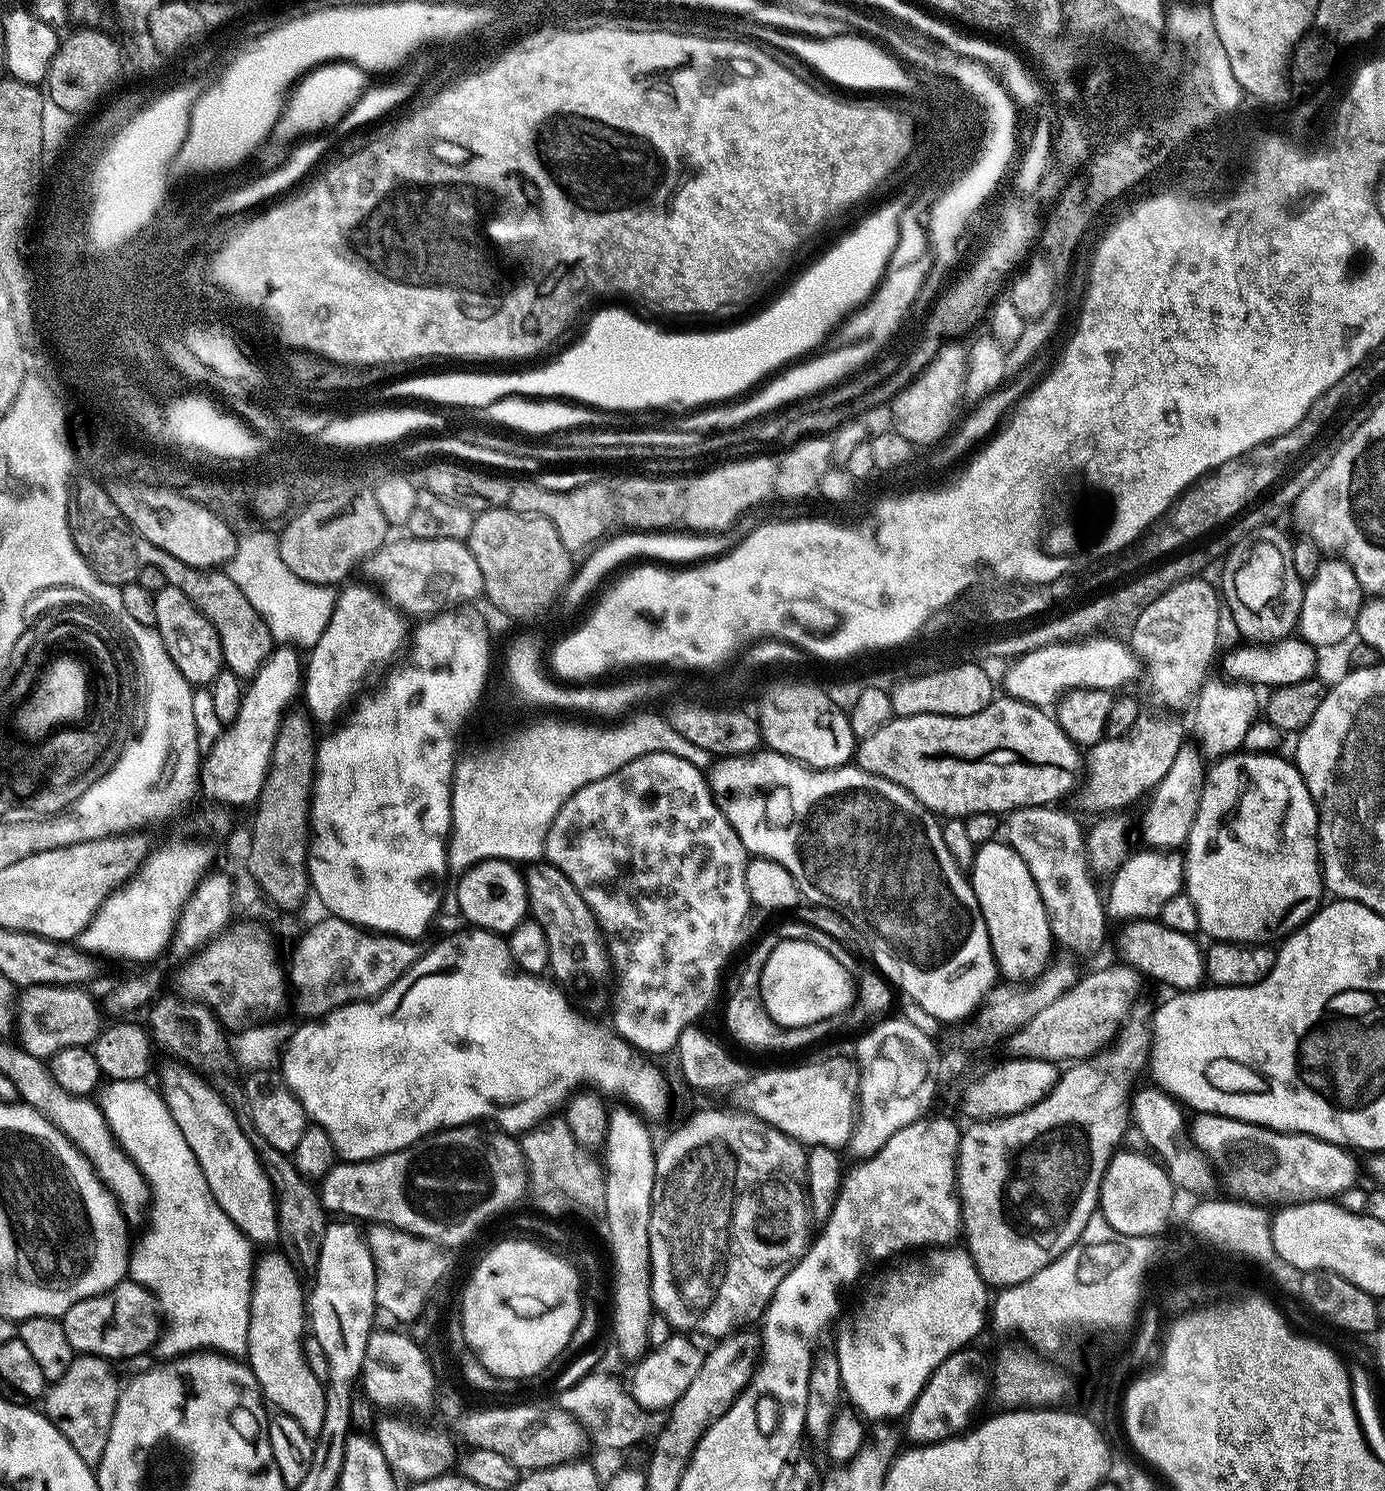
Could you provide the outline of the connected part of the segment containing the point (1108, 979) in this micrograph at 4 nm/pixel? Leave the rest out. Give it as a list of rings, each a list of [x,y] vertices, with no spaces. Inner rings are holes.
[[[1115,962],[1109,968],[1097,972],[1085,971],[1076,985],[1062,998],[1057,998],[1046,1010],[1034,1014],[1026,1026],[1008,1037],[1006,1047],[1013,1057],[1029,1056],[1039,1060],[1079,1062],[1091,1058],[1108,1047],[1116,1039],[1121,1024],[1128,1019],[1132,1003],[1141,995],[1142,977],[1135,968],[1123,962]]]

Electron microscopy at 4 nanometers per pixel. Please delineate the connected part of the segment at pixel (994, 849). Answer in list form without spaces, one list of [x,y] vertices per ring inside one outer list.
[[[1006,842],[982,844],[977,847],[970,869],[970,879],[974,894],[978,898],[978,906],[982,910],[982,918],[986,918],[986,930],[990,934],[990,946],[999,975],[1008,982],[1027,982],[1042,974],[1042,970],[1053,959],[1054,941],[1046,906],[1042,906],[1042,894],[1038,894],[1038,886],[1034,886],[1034,878],[1030,878],[1026,862],[1022,862],[1022,858]]]

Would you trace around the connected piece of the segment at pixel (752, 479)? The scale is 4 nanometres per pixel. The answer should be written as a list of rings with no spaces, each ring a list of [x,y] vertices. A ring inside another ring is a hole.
[[[771,455],[749,456],[746,460],[731,460],[728,464],[709,467],[701,471],[692,484],[694,493],[685,501],[687,529],[700,534],[718,534],[730,527],[738,516],[748,508],[772,496],[776,478]]]

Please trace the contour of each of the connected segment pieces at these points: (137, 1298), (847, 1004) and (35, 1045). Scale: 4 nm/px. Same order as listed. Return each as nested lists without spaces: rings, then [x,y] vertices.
[[[126,1278],[118,1286],[106,1290],[94,1298],[82,1298],[82,1302],[74,1302],[74,1306],[70,1306],[70,1310],[66,1310],[62,1323],[73,1353],[81,1356],[103,1356],[111,1362],[124,1360],[127,1356],[140,1356],[143,1352],[151,1353],[155,1349],[162,1331],[160,1307],[156,1305],[155,1298],[141,1284],[136,1284],[130,1278]]]
[[[809,938],[806,940],[781,940],[779,939],[777,945],[774,946],[774,950],[770,953],[770,958],[766,959],[766,964],[762,969],[761,974],[761,1000],[764,1003],[766,1014],[774,1020],[774,1022],[780,1024],[782,1027],[802,1027],[810,1026],[811,1023],[822,1022],[823,1020],[831,1021],[834,1016],[847,1013],[851,1008],[854,999],[854,976],[848,973],[848,968],[835,956],[832,952],[827,952],[820,944],[815,944],[815,939]]]
[[[35,984],[23,989],[14,1009],[14,1036],[20,1047],[35,1056],[51,1058],[67,1048],[94,1043],[102,1027],[102,1008],[88,991],[75,984]]]

